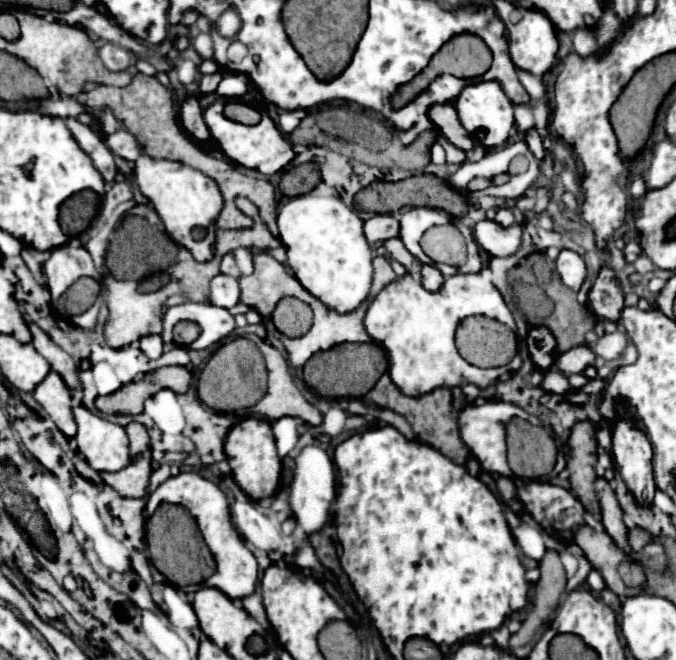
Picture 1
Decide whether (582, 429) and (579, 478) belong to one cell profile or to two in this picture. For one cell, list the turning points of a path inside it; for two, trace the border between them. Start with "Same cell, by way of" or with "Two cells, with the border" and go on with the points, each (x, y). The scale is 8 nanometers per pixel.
Same cell, by way of (581, 454)

